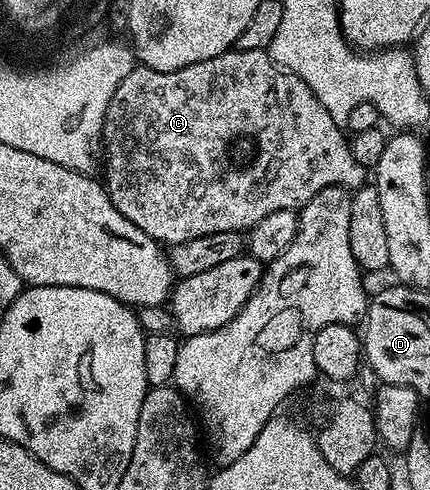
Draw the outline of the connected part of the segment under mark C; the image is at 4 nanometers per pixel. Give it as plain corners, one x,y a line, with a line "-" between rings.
234,47
211,59
203,59
203,63
179,67
179,71
155,71
151,67
138,64
124,77
123,83
115,87
115,95
111,95
111,103
107,107
107,115
101,128
101,141
103,157
105,153
103,184
109,192
111,203
115,203
119,215
131,219
131,223
135,223
139,231
151,235
153,241
166,246
178,245
199,235
248,231
275,211
300,211
308,201
315,199
315,195
319,195
319,191
323,191
323,187
341,185
347,190
356,191
367,181
367,170
355,163
355,155
351,155
350,138
346,130
337,125
331,115
327,115
327,107
323,107
323,103
315,99
315,91
311,91
311,87
307,87
307,83
303,83
299,75
288,73
286,69
275,64
263,49
243,51

